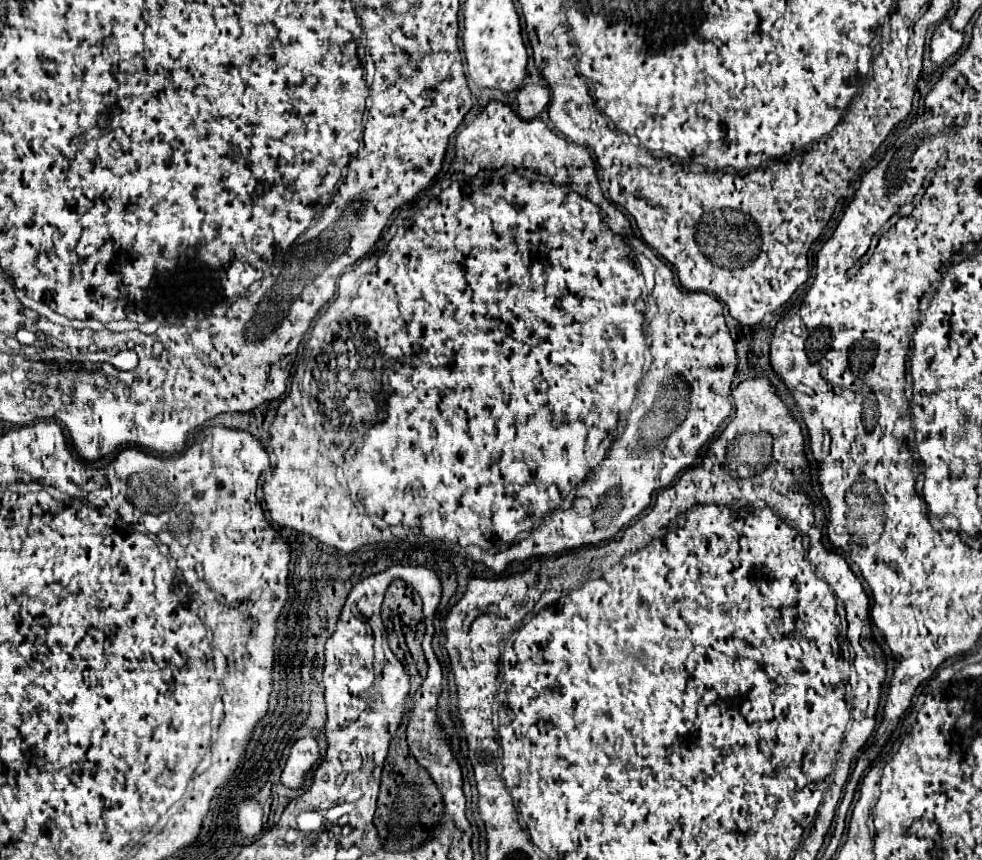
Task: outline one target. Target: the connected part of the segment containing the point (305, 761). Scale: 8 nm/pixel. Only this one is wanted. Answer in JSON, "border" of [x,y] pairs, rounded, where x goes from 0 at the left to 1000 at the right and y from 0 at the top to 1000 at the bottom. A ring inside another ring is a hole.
{"border":[[[307,858],[300,863],[286,900],[286,909],[296,919],[309,919],[311,905],[325,884],[325,867],[321,858]]]}

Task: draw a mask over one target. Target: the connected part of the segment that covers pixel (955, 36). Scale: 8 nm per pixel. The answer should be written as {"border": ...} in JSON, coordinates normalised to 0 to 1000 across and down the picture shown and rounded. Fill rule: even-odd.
{"border":[[[960,23],[948,44],[948,72],[952,77],[958,77],[962,70],[966,70],[970,63],[977,60],[981,51],[981,40],[968,35],[966,23]]]}

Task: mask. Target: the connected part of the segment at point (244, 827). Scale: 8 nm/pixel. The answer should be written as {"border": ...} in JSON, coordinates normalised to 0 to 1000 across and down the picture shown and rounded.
{"border":[[[252,930],[243,937],[243,963],[249,974],[260,974],[266,967],[266,949],[268,942],[260,930]]]}

